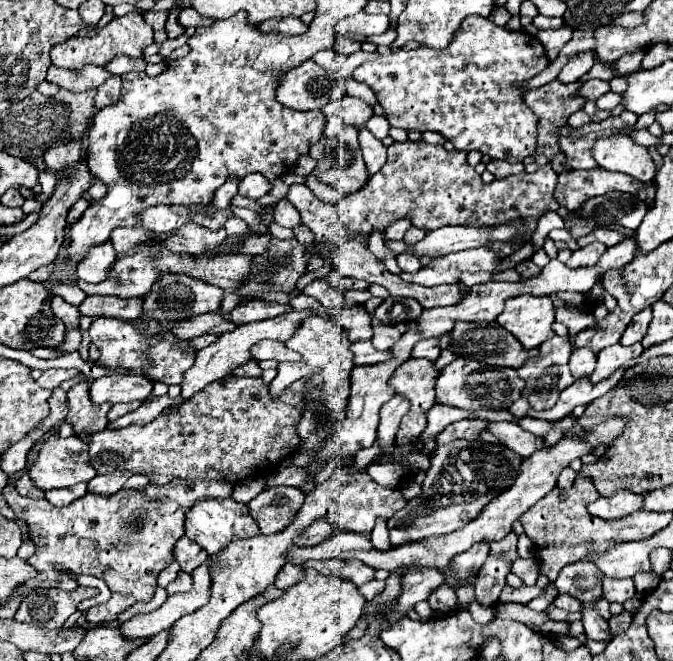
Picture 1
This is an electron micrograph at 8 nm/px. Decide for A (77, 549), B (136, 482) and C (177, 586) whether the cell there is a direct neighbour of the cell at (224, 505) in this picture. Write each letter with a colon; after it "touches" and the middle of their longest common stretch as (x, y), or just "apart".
A: touches (197, 501)
B: apart
C: apart

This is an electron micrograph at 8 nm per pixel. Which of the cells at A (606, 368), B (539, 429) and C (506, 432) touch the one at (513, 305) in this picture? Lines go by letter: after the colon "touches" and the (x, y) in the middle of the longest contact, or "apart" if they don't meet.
A: apart
B: apart
C: apart

